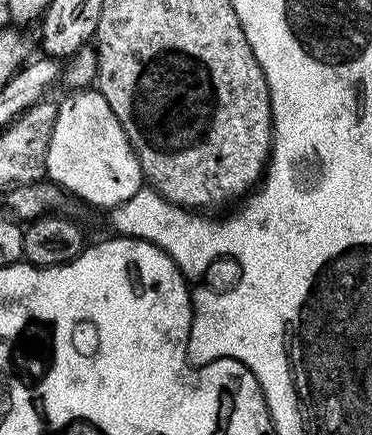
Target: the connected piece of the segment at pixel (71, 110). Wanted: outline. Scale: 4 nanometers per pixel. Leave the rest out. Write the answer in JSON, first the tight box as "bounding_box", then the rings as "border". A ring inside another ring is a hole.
{"bounding_box":[46,89,144,209],"border":[[[79,89],[72,99],[59,103],[57,121],[53,125],[53,137],[49,137],[49,153],[47,154],[46,178],[62,187],[64,192],[77,195],[95,207],[114,209],[133,197],[139,188],[144,186],[143,170],[131,148],[129,137],[117,121],[113,109],[109,109],[109,101],[97,89]]]}

